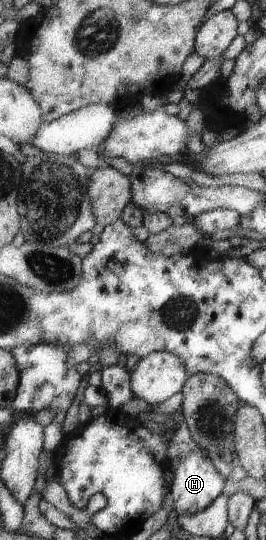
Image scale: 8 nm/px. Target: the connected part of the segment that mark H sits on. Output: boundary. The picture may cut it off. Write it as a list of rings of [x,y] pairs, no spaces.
[[[196,448],[181,457],[180,466],[173,471],[170,495],[172,496],[173,508],[179,516],[201,512],[223,495],[227,477],[221,476],[217,472],[217,468],[213,466],[213,462],[210,462],[204,455],[206,455],[205,451]]]

